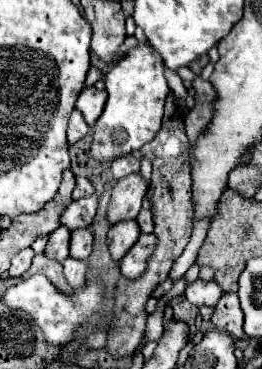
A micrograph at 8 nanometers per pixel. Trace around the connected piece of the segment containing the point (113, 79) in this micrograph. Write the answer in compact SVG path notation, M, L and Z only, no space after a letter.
M137 42L137 46L131 48L121 62L109 68L105 76L105 90L109 96L103 114L93 126L91 154L97 160L111 162L117 156L139 150L145 142L153 140L153 136L161 128L163 106L169 94L161 54L149 42Z

